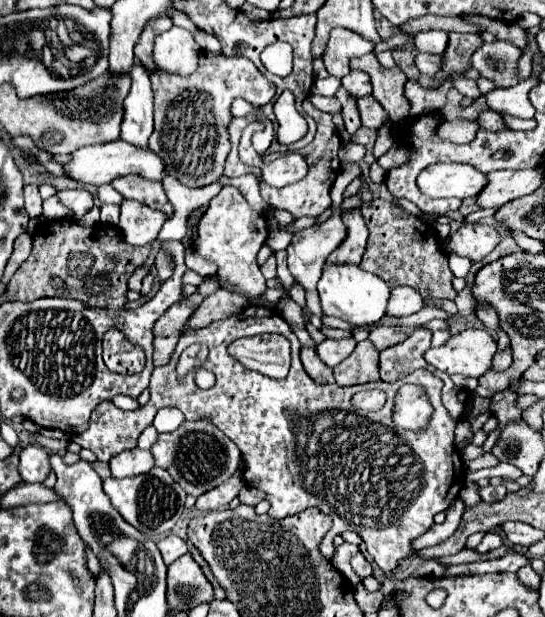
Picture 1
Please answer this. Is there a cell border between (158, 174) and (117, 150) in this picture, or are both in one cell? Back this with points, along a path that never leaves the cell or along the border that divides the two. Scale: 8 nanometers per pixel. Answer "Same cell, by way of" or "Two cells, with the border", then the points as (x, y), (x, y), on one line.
Same cell, by way of (137, 160)

